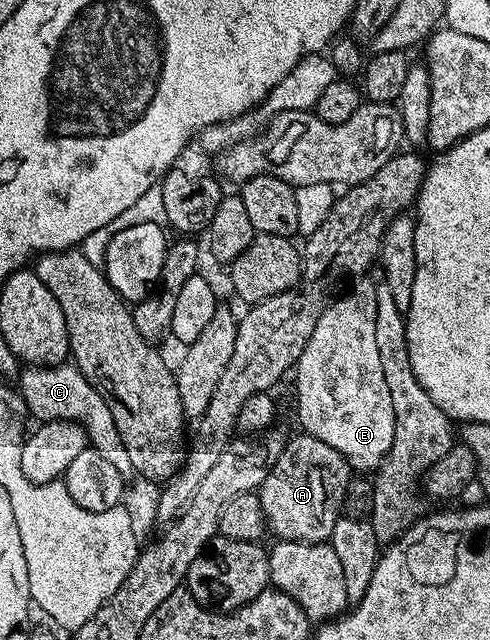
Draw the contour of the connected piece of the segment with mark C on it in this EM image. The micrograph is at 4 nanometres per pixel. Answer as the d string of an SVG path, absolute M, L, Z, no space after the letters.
M75 364L45 365L28 367L19 374L18 392L24 400L24 408L40 421L77 421L84 425L84 433L89 437L91 448L103 455L118 471L125 475L133 472L130 455L126 455L126 447L122 447L122 435L118 435L118 427L114 427L114 415L110 415L110 407L106 407L106 399L90 387L90 383Z

